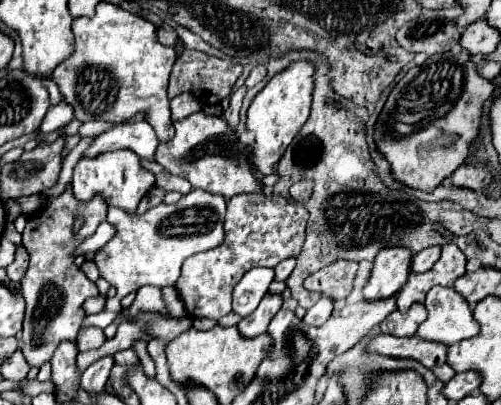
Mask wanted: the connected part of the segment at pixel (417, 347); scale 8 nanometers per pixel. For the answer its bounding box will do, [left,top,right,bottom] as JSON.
[369,335,447,369]

